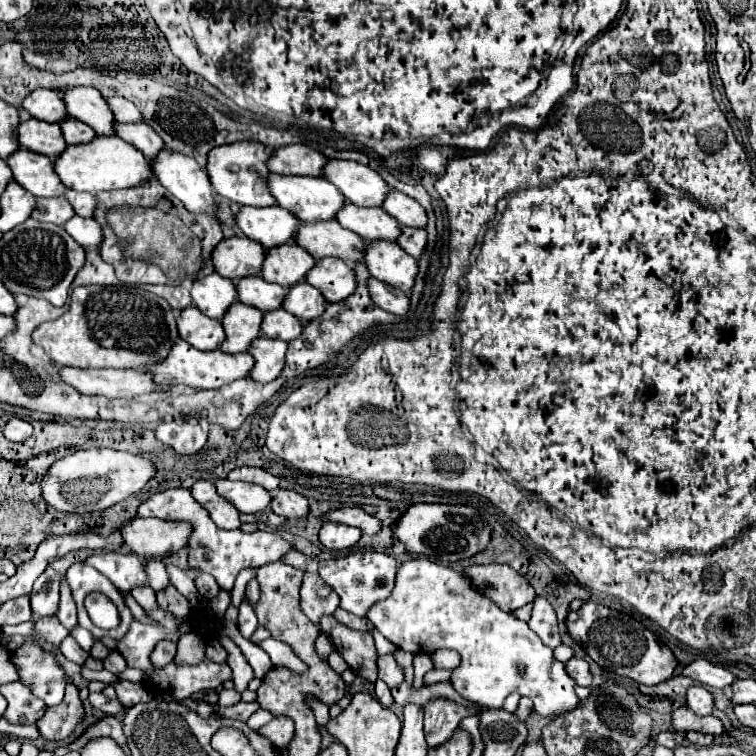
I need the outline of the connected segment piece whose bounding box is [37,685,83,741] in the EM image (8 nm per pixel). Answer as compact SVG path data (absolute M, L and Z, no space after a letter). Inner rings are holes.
M67 685L65 699L57 707L47 707L41 721L37 721L37 729L41 737L51 741L59 741L69 737L73 727L81 721L83 707L79 701L79 691L75 685Z

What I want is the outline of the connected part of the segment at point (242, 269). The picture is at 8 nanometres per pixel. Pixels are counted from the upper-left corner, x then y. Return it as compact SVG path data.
M229 237L213 249L213 267L221 277L237 281L247 275L259 275L265 259L265 249L247 237Z

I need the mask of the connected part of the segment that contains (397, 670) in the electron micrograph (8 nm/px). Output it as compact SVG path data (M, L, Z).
M381 655L377 660L378 678L383 679L390 689L396 687L404 681L403 667L395 661L395 657L389 655Z

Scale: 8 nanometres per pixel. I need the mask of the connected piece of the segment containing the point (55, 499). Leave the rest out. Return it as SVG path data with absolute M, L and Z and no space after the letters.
M87 449L87 451L75 451L73 455L67 455L53 463L47 471L47 475L41 481L43 489L43 499L67 513L93 513L107 509L129 495L141 491L149 479L153 479L157 473L153 461L125 453L125 451L115 451L115 449Z

